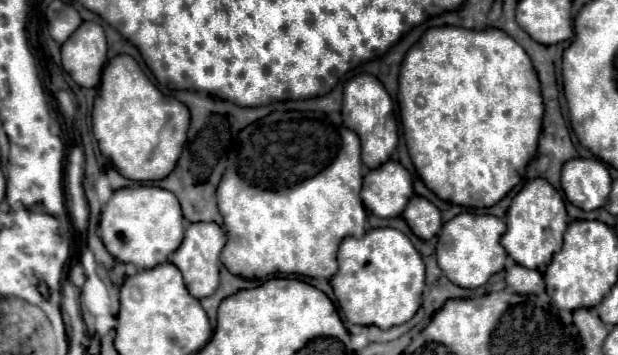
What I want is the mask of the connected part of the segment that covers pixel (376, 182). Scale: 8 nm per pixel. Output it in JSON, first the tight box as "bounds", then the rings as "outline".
{"bounds":[360,160,412,218],"outline":[[[388,160],[364,176],[360,198],[372,214],[392,218],[402,214],[412,194],[410,172],[398,160]]]}

